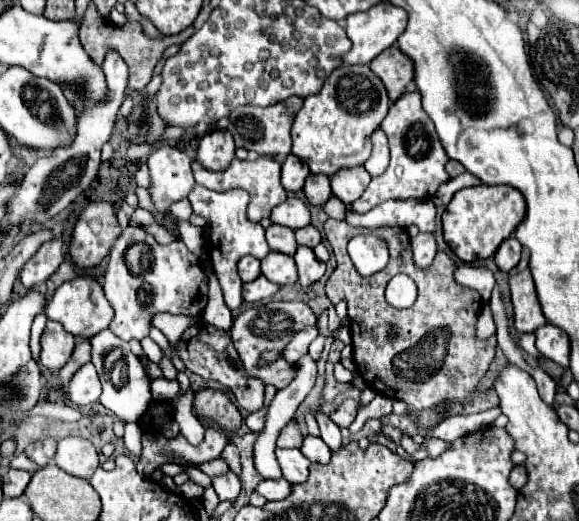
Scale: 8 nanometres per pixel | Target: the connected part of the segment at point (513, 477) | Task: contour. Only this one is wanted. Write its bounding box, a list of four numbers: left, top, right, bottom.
[509,465,527,491]

